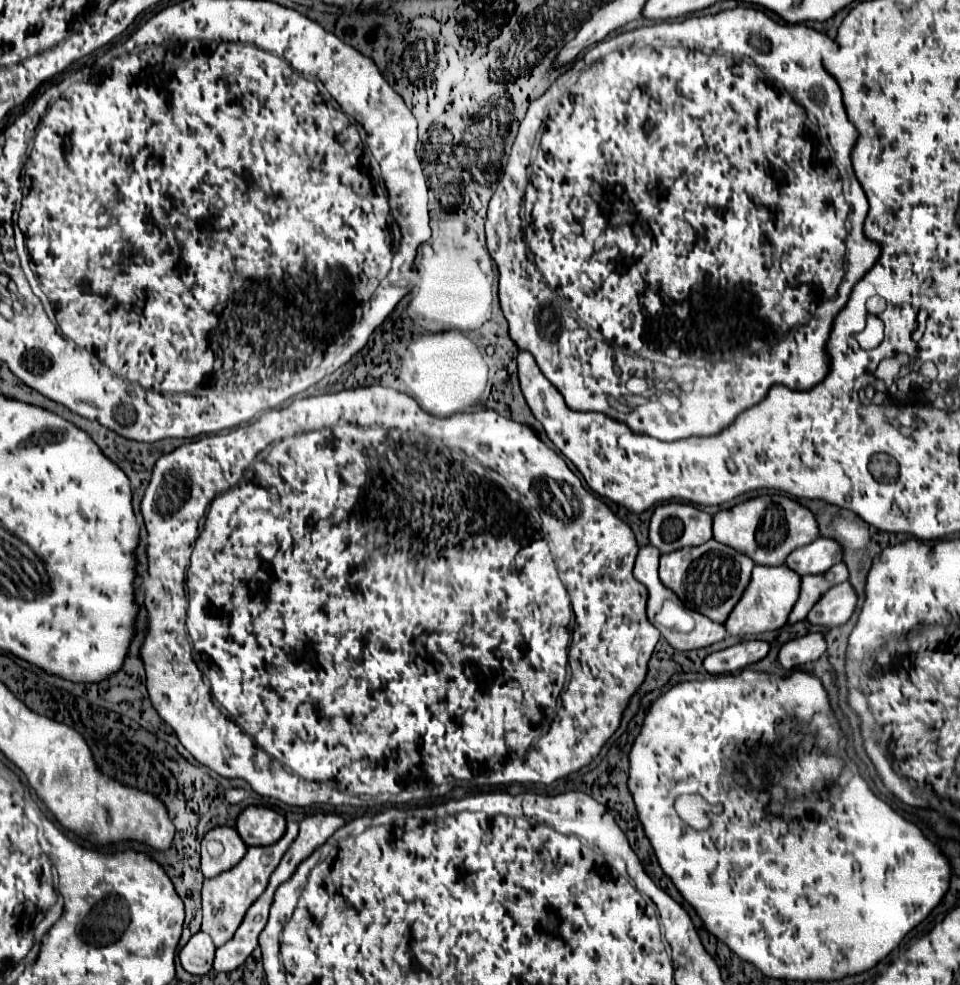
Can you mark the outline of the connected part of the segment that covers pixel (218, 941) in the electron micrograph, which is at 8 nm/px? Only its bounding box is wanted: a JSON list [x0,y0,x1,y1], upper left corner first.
[201,823,299,947]

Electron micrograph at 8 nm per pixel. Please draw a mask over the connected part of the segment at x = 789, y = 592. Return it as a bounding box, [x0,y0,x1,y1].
[725,565,801,637]

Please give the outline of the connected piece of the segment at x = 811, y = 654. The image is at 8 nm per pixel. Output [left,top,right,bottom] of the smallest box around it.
[777,633,827,669]

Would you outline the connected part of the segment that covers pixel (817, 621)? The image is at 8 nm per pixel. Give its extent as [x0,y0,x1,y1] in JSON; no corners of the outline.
[807,581,857,627]

